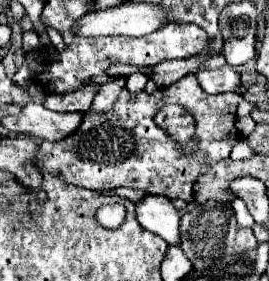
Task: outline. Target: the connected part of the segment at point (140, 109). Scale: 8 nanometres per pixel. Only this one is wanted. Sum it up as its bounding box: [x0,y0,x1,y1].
[40,74,242,202]

